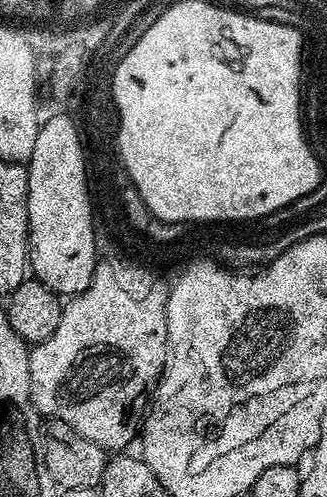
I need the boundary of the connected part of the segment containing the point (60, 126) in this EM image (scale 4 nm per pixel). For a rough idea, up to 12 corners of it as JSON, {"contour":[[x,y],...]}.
{"contour":[[43,118],[28,173],[30,265],[59,297],[92,281],[82,158]]}

